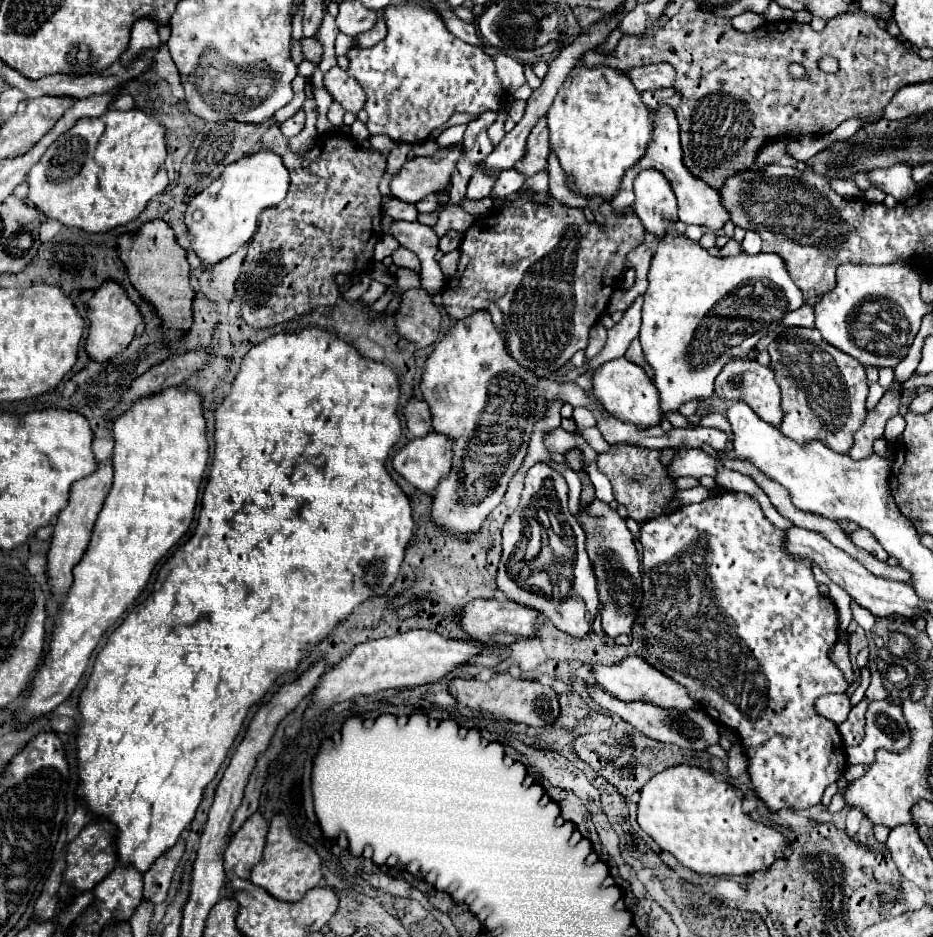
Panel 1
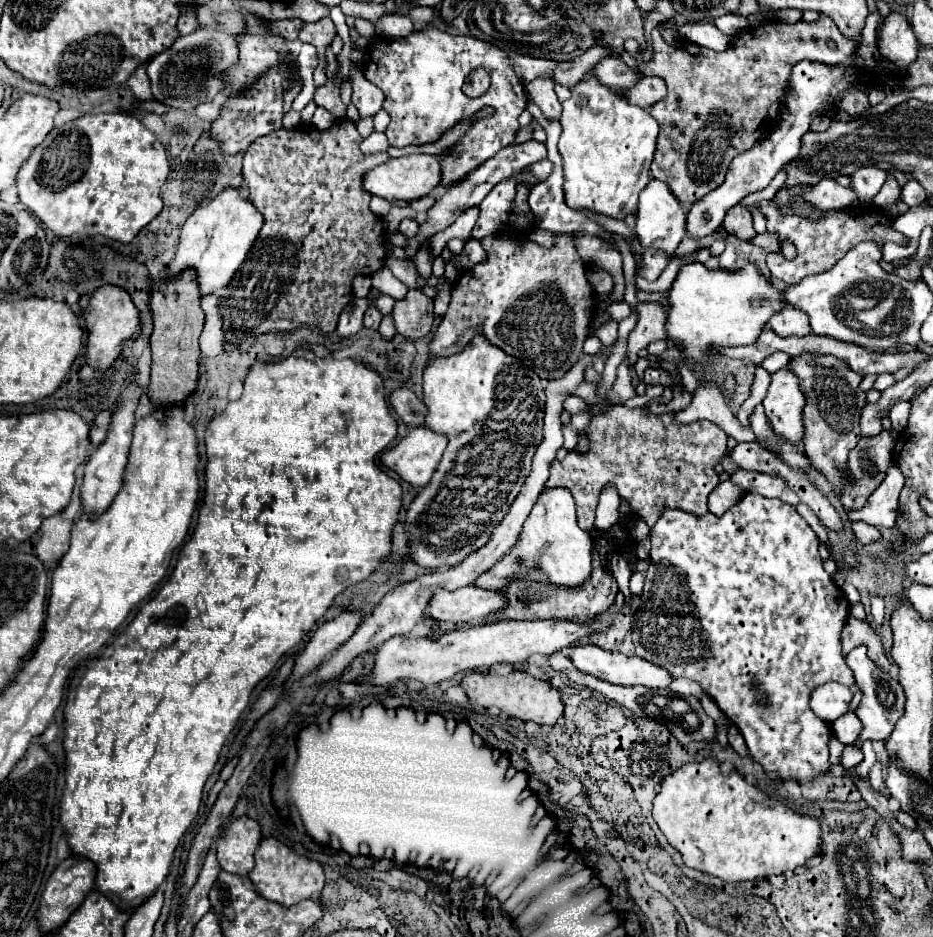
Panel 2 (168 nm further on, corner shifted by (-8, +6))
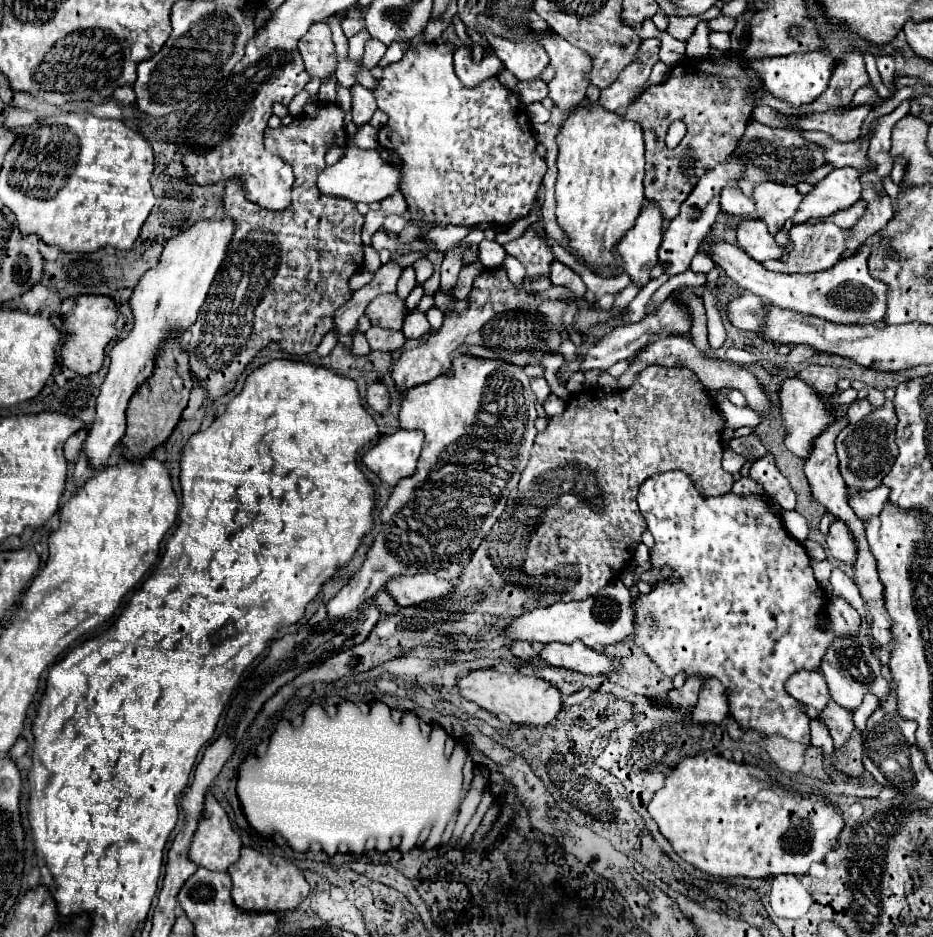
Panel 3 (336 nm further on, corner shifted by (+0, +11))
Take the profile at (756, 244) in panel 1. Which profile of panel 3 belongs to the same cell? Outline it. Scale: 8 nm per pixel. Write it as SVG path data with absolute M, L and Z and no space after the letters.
M738 186L724 188L724 194L720 196L720 206L728 214L748 214L748 212L754 212L752 200L748 196L744 196Z

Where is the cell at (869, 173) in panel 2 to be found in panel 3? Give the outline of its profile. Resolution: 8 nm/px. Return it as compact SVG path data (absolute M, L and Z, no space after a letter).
M846 166L832 170L824 180L814 184L812 192L804 196L796 214L792 216L792 224L806 224L816 218L832 216L840 210L850 208L860 200L862 170Z

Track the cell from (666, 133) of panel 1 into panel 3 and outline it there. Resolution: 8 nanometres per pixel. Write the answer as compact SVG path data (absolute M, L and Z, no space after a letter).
M750 220L750 224L742 224L742 228L738 228L736 234L738 234L738 246L756 262L782 260L782 256L788 252L786 248L780 248L774 242L774 238L768 234L766 224L762 222Z

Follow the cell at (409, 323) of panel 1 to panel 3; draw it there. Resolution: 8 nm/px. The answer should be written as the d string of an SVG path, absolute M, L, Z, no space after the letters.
M396 294L376 296L366 306L366 316L370 318L372 326L380 326L380 328L388 328L388 330L400 330L404 316L406 316L404 302Z

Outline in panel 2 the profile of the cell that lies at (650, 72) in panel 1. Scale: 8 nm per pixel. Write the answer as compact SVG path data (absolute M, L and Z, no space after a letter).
M606 57L602 59L594 71L592 71L604 85L610 85L610 87L622 87L622 89L632 89L640 79L642 75L628 67L622 59L618 57Z

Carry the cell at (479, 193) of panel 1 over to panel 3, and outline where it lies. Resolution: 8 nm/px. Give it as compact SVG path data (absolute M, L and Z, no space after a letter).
M406 268L398 280L398 290L396 290L396 296L400 300L406 300L408 294L412 292L412 288L416 286L416 278L414 278L414 268Z

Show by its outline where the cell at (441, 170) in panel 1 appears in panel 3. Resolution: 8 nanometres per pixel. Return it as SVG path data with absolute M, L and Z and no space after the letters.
M346 140L344 156L336 164L326 166L318 174L316 186L322 194L332 196L332 198L346 198L346 200L352 200L352 202L372 204L372 202L380 202L384 198L392 196L394 190L398 190L398 180L400 180L400 168L390 166L380 156L378 148L364 150L364 148L358 148L352 140Z

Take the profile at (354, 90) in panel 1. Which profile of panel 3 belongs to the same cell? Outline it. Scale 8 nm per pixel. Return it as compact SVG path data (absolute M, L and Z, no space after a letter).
M356 84L356 88L350 90L352 92L352 122L356 126L364 126L370 122L372 114L376 112L376 98L370 90L362 88L360 84Z

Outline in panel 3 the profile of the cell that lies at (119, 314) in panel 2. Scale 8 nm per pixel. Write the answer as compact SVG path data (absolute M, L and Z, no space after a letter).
M78 296L74 300L74 308L70 316L64 318L64 330L66 330L66 342L62 344L60 356L62 364L76 372L78 376L90 376L100 370L104 362L104 348L106 344L116 338L116 328L114 322L118 318L116 306L110 298L106 296Z

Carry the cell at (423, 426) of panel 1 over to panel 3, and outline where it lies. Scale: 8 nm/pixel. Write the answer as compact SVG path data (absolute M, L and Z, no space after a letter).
M376 382L372 384L368 390L366 390L366 402L370 408L374 408L376 412L384 412L390 404L390 398L388 398L388 388L382 384L382 382Z

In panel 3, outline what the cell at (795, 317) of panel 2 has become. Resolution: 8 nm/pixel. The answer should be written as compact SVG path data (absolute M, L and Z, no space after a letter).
M744 292L736 296L726 306L728 320L738 330L754 330L758 328L758 316L762 316L762 300L752 292Z

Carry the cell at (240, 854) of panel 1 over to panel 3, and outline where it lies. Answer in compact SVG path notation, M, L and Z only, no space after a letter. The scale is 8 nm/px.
M206 792L204 812L188 848L188 858L202 868L226 872L240 856L240 836L230 826L226 812L220 808L212 792Z

